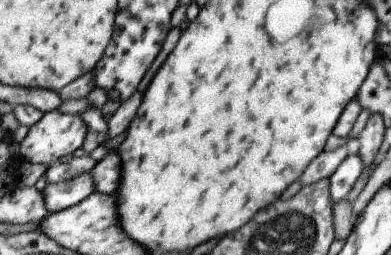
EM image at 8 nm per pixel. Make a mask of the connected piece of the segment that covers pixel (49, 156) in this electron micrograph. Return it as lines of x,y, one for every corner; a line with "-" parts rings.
56,110
42,113
19,143
19,159
47,168
81,146
85,126
77,115
61,114

